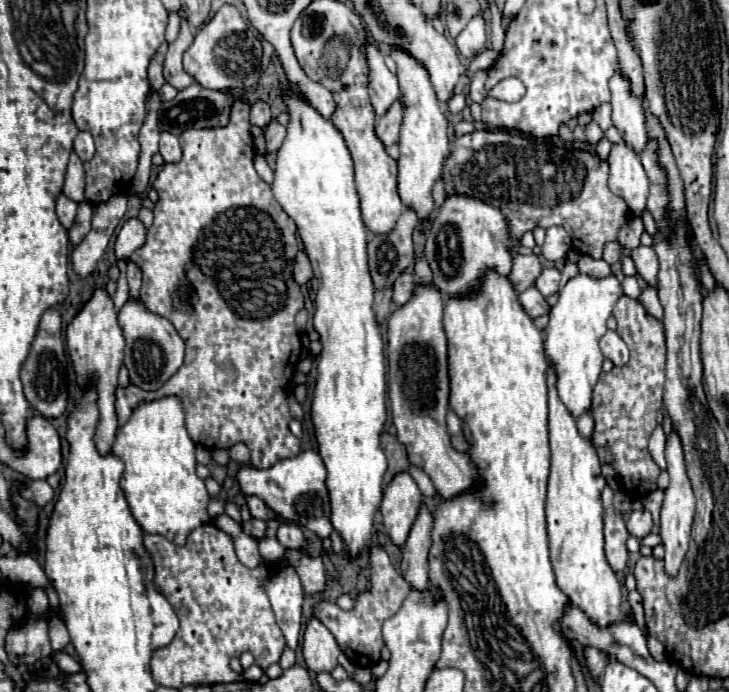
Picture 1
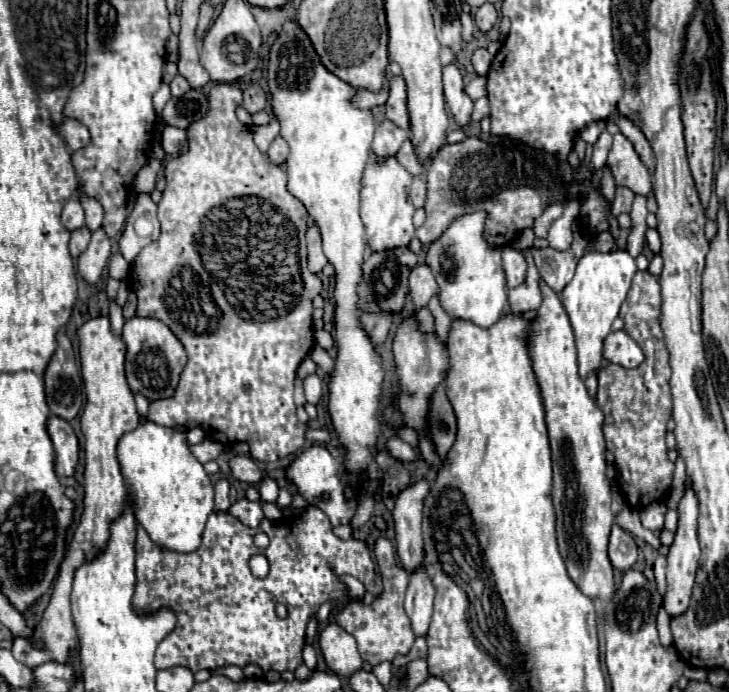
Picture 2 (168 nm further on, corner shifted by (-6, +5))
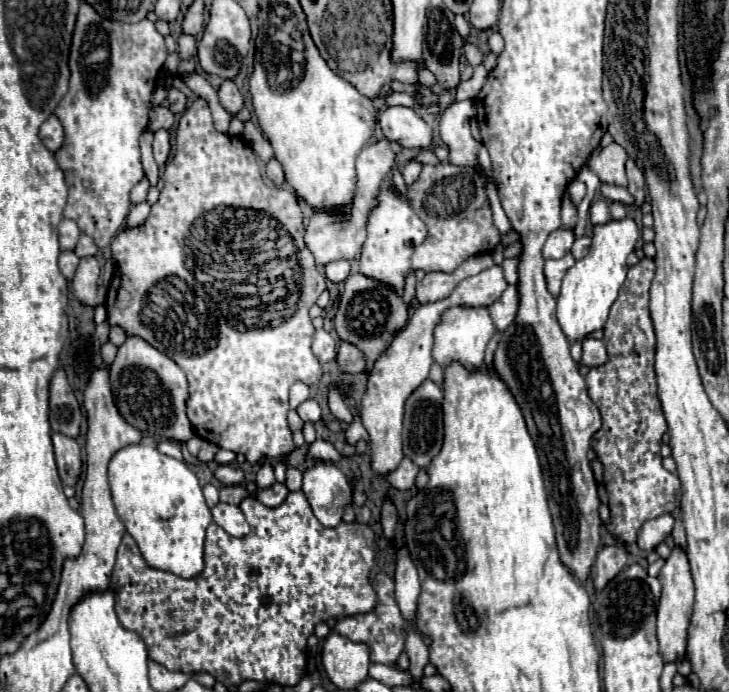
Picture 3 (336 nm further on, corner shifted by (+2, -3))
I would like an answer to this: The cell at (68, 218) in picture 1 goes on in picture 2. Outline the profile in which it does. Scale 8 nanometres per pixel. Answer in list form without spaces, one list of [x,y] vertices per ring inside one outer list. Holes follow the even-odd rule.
[[[72,197],[62,209],[62,223],[66,229],[74,231],[84,225],[84,209],[76,197]]]

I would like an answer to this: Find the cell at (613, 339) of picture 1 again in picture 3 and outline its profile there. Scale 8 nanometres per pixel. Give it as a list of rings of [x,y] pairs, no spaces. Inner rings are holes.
[[[584,339],[582,343],[582,365],[588,367],[598,367],[608,361],[606,355],[606,345],[598,339]]]

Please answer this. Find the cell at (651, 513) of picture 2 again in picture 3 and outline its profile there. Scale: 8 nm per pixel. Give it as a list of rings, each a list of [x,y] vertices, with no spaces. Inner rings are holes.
[[[664,513],[656,519],[646,521],[638,533],[638,547],[644,551],[654,551],[672,533],[672,527],[674,527],[672,513]]]

